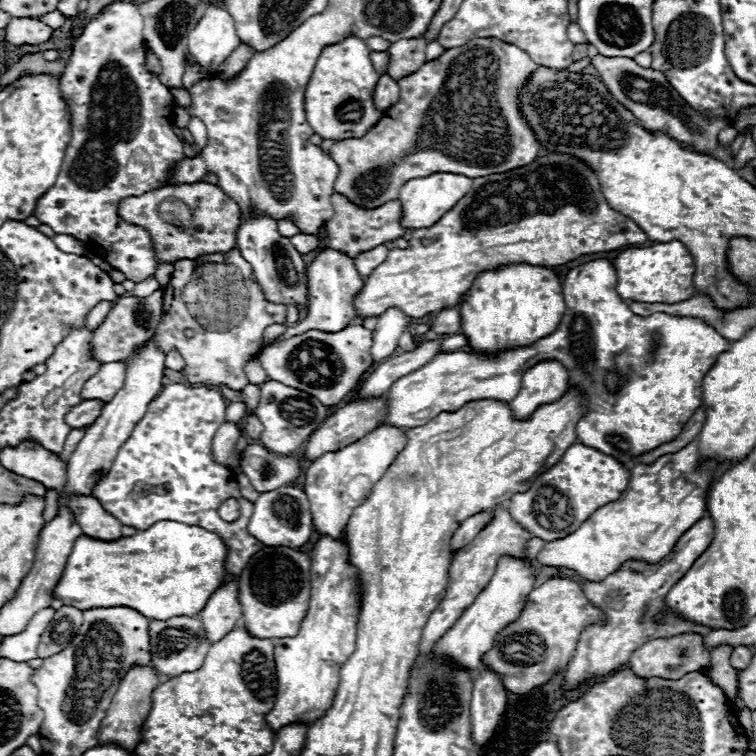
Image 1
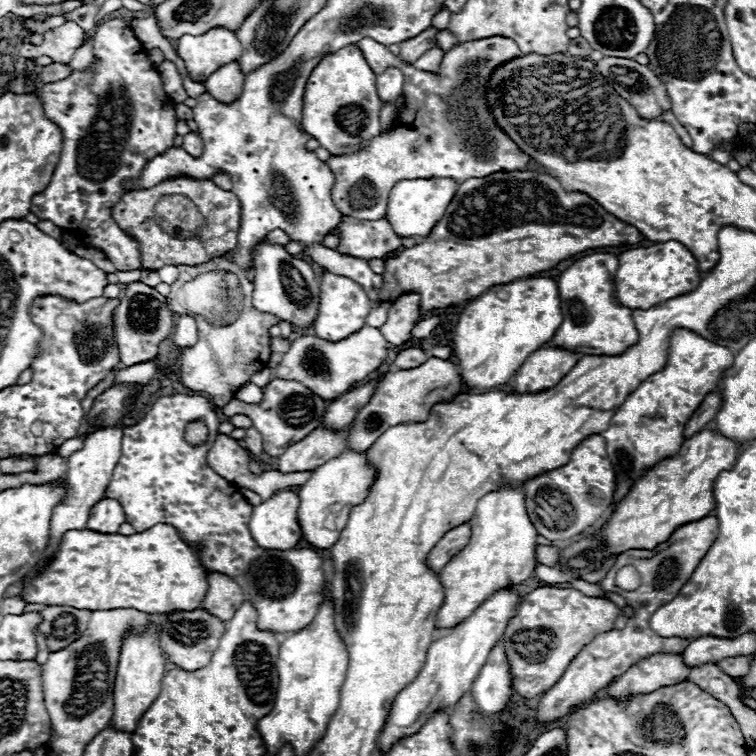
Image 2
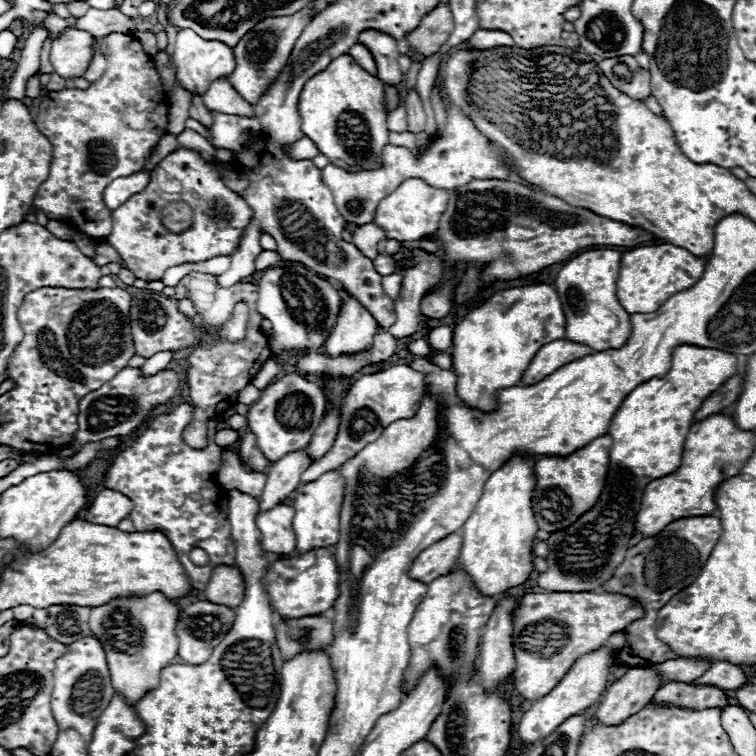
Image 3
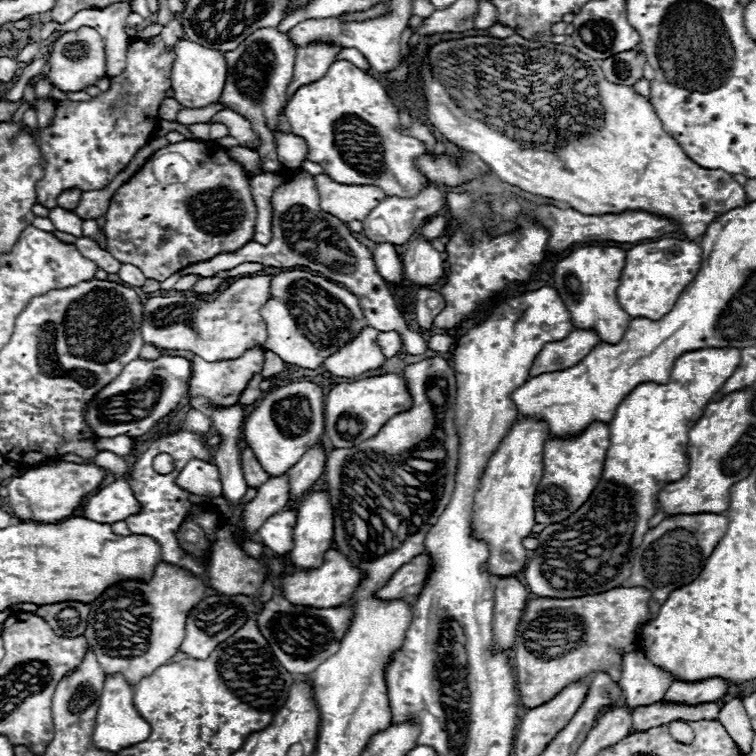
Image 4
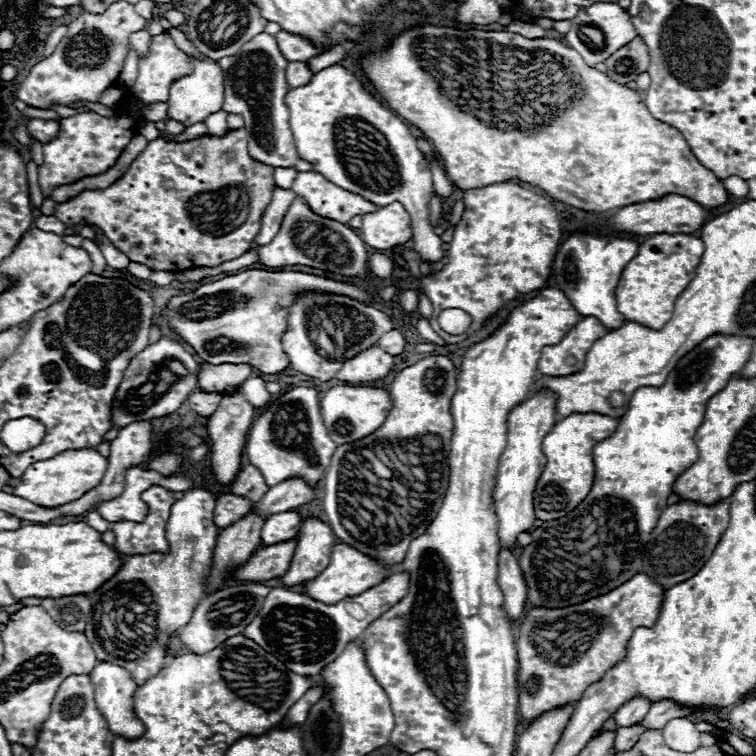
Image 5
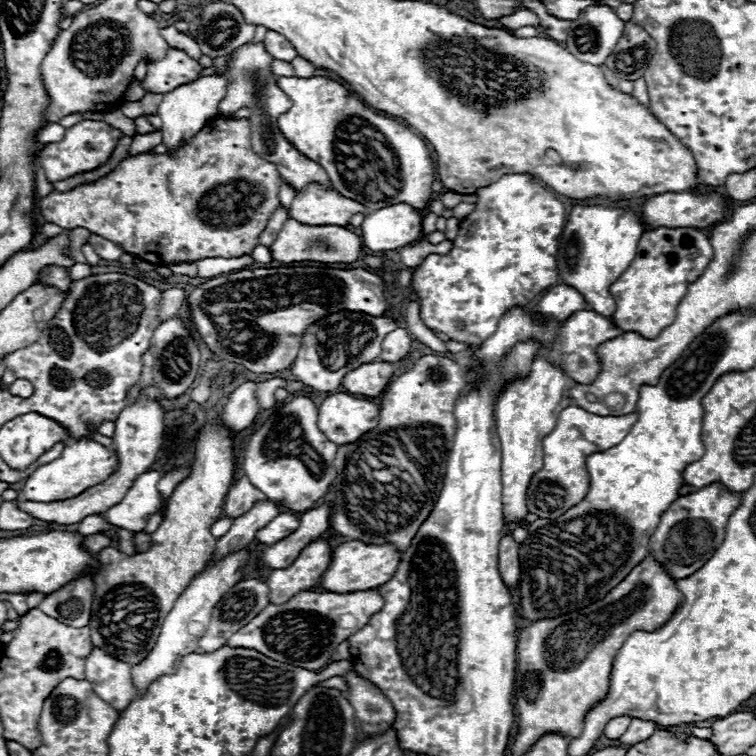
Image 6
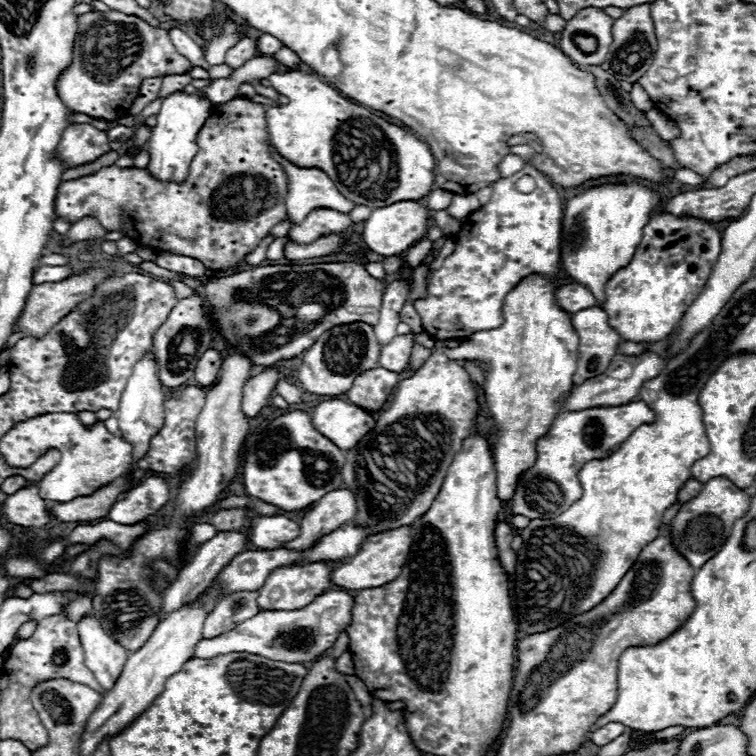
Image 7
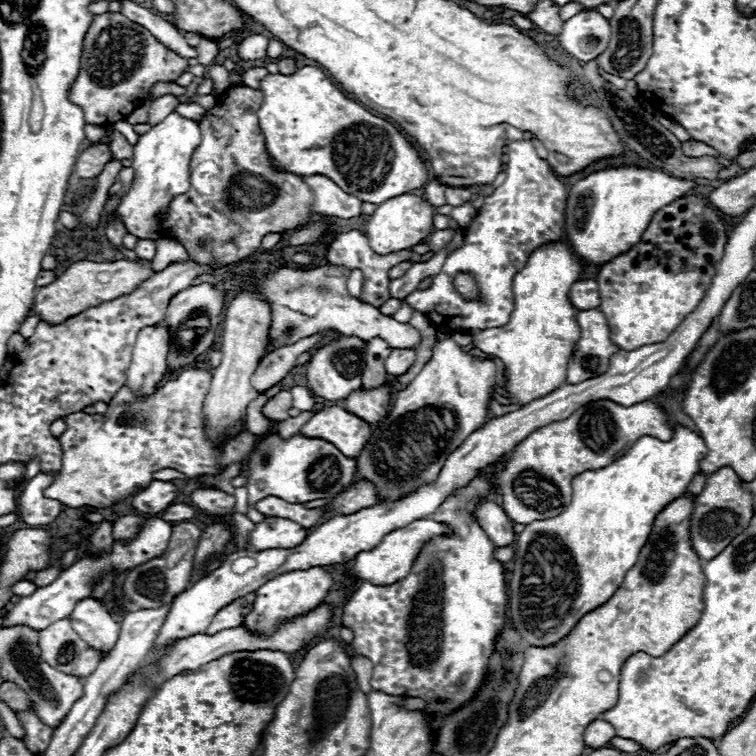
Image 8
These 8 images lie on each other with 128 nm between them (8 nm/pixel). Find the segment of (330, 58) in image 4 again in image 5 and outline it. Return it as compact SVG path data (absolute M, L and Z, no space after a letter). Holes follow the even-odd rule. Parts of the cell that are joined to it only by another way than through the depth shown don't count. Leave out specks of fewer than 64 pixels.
M290 62L286 66L286 82L288 84L298 84L302 86L304 82L308 82L312 78L312 72L308 70L308 66L304 62Z

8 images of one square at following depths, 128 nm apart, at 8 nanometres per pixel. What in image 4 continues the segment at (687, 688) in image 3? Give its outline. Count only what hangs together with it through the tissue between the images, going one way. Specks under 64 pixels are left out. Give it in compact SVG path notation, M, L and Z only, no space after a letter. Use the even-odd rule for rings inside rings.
M716 702L702 704L702 706L684 706L684 704L652 704L646 708L640 708L632 716L632 730L630 732L644 732L654 726L662 726L672 720L716 720L720 712L720 706Z

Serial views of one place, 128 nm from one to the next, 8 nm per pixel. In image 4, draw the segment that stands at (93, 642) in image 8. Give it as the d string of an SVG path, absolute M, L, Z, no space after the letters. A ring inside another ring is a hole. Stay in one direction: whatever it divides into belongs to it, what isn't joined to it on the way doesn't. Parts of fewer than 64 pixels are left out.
M106 674L102 694L100 694L100 706L98 706L98 716L96 716L96 728L94 728L94 744L100 746L100 750L116 752L122 750L124 746L134 746L136 742L142 742L150 734L148 722L140 718L138 710L132 704L134 698L134 686L130 686L122 674Z

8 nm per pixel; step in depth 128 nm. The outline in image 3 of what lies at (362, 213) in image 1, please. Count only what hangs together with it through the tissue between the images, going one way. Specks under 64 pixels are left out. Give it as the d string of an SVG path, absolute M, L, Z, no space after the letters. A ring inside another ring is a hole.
M364 224L364 226L354 226L352 228L352 242L356 244L356 248L368 256L368 258L376 258L378 254L378 242L384 240L384 230L380 230L376 224Z

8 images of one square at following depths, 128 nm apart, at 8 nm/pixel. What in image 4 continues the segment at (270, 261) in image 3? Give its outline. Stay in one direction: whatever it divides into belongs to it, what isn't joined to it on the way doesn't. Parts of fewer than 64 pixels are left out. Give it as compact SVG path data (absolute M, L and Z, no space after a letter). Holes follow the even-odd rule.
M246 262L244 264L240 264L237 267L227 270L227 271L221 271L219 273L216 273L214 277L237 277L237 276L245 276L250 274L257 274L260 271L264 269L264 266L262 264L258 263L252 263L252 262Z

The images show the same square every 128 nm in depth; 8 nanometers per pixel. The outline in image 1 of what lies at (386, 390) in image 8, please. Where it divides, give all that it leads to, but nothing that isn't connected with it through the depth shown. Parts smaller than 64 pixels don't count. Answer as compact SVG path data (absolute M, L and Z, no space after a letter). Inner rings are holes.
M324 248L314 262L308 266L308 316L298 322L296 326L288 326L282 336L272 340L270 344L278 344L286 338L292 338L296 334L304 334L308 330L320 330L320 332L340 332L348 328L354 318L358 316L354 308L354 298L362 292L364 278L358 274L354 260L342 252L336 252L332 248Z

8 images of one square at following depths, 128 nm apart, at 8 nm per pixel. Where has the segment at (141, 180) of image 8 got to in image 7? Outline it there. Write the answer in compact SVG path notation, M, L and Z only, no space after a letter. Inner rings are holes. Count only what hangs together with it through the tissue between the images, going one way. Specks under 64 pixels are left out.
M180 92L170 94L164 102L162 108L158 112L158 124L152 128L150 138L146 142L146 152L150 156L150 162L146 166L146 170L160 182L176 182L176 184L184 184L188 178L188 170L190 170L190 162L198 152L198 142L196 136L200 132L200 128L204 126L208 114L210 114L212 102L186 96Z

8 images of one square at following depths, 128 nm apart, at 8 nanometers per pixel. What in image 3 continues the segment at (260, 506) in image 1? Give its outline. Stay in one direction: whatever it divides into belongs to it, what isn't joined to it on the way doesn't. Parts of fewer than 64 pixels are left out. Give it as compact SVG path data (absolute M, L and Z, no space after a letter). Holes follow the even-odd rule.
M280 504L268 512L256 516L256 526L262 534L262 548L274 554L292 554L296 548L296 536L292 530L294 508Z

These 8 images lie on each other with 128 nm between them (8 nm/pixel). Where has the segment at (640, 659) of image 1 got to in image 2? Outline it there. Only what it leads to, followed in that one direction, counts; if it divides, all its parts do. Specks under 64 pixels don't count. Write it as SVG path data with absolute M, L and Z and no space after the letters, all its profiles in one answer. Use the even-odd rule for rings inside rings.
M654 654L630 666L608 686L608 696L614 700L628 700L636 694L650 694L662 686L672 686L686 680L688 670L682 654Z

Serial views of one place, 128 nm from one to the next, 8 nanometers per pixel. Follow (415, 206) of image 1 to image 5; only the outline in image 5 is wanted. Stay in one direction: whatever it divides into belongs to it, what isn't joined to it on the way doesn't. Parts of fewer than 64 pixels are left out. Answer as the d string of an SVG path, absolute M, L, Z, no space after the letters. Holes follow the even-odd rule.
M392 202L384 208L378 208L376 212L364 214L360 238L376 250L402 246L412 238L410 214L400 202Z

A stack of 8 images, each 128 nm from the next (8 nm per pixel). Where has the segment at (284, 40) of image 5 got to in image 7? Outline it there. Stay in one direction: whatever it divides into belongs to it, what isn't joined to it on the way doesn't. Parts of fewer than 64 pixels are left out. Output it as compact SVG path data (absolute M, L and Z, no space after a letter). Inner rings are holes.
M262 34L256 42L256 50L258 50L258 54L274 54L280 48L280 44L282 42L278 38L274 38L270 34Z

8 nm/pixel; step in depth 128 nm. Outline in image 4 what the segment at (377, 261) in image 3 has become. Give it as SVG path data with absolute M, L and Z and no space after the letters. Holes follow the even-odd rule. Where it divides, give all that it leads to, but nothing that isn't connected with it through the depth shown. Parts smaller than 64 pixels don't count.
M376 244L374 248L374 262L376 262L376 270L378 274L386 280L386 282L394 282L398 286L402 286L404 280L404 270L402 270L402 260L396 254L392 244Z

